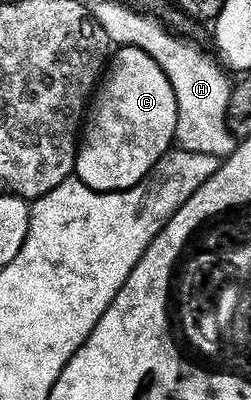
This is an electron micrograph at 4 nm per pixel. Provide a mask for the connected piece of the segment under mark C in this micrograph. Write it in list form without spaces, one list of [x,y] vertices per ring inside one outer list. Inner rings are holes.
[[[135,46],[116,48],[81,129],[74,176],[95,193],[121,193],[131,189],[144,181],[152,167],[171,152],[177,117],[177,96],[162,67]],[[134,133],[139,141],[151,141],[148,157],[131,157]]]

